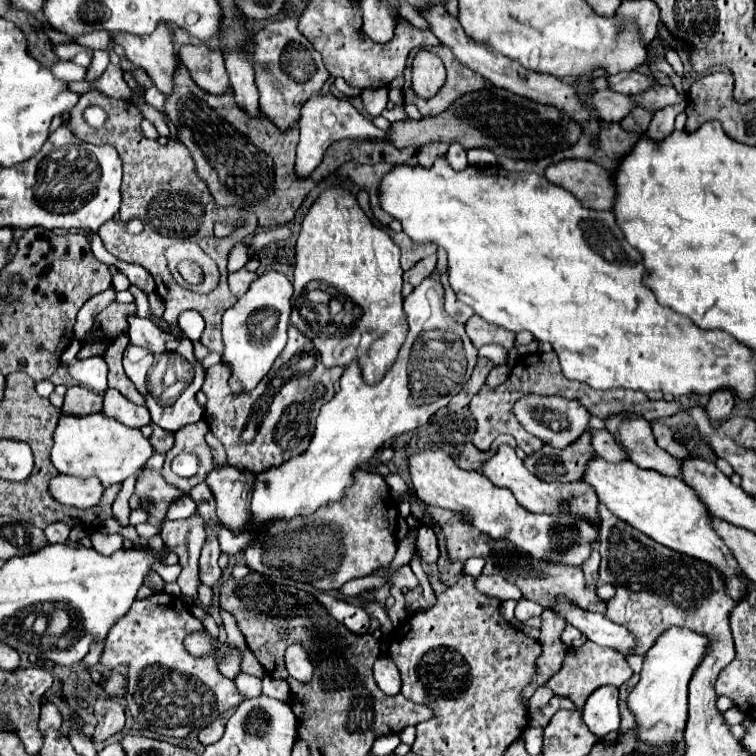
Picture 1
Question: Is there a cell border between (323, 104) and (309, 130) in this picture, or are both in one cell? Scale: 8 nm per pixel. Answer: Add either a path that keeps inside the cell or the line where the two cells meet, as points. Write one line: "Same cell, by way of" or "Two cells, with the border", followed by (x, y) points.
Same cell, by way of (317, 113)

